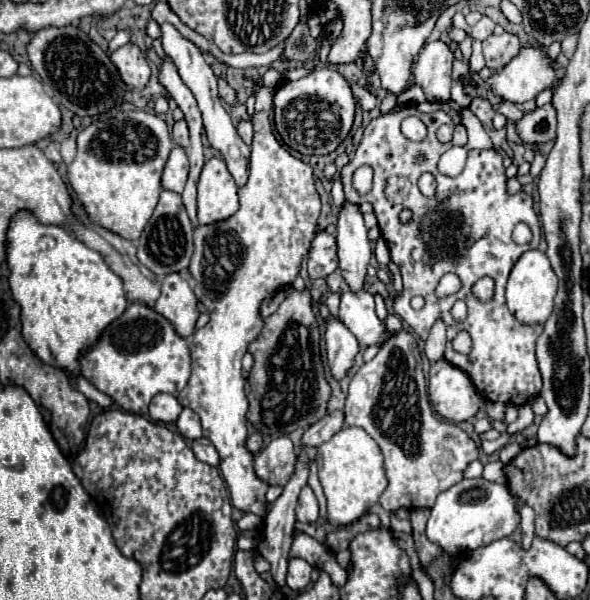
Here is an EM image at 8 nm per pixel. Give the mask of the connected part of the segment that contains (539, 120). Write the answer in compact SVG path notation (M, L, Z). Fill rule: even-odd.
M541 109L527 113L521 121L517 121L517 133L525 143L541 145L549 139L555 139L557 129L557 115L555 109Z

